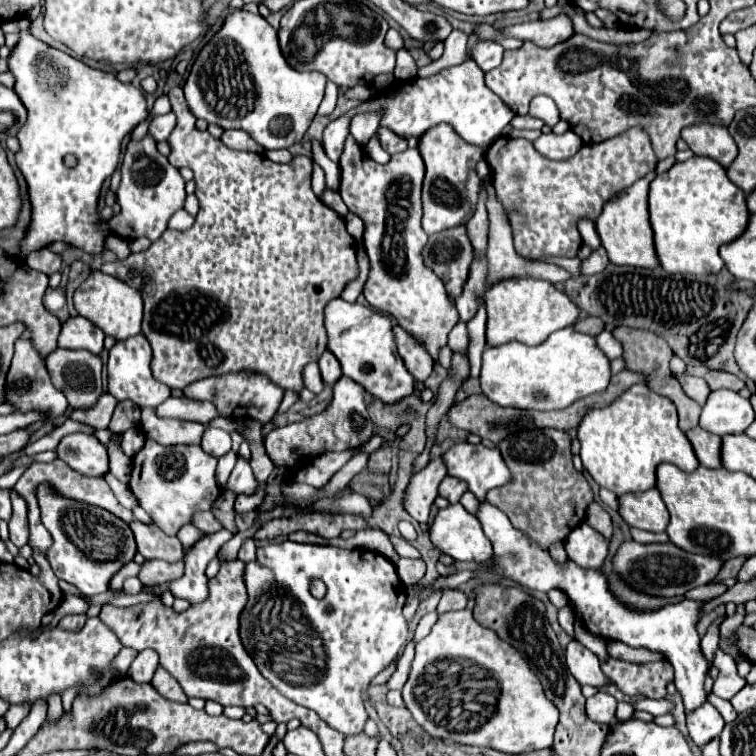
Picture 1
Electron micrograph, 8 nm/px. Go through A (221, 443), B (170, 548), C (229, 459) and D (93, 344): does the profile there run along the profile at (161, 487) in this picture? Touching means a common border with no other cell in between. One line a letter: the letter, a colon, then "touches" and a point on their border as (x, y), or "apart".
A: touches (207, 453)
B: touches (162, 530)
C: touches (215, 476)
D: apart

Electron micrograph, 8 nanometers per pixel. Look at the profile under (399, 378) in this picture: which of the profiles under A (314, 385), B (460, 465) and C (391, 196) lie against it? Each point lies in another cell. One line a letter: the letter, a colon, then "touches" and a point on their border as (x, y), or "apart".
A: apart
B: apart
C: touches (382, 312)

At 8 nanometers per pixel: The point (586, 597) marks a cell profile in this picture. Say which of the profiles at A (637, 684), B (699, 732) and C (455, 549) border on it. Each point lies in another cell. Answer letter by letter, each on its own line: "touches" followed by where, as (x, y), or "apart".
A: touches (672, 667)
B: touches (696, 708)
C: touches (485, 535)

